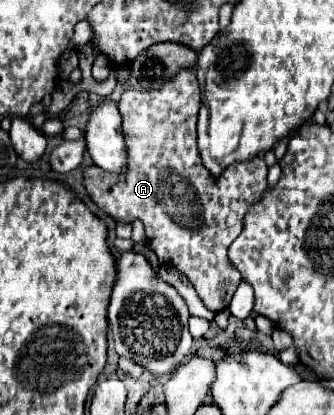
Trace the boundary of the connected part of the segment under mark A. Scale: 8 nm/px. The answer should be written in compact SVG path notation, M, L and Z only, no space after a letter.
M181 70L159 90L125 90L119 100L119 112L123 116L123 136L129 152L127 172L117 176L97 166L91 166L85 168L85 186L89 190L89 196L117 222L127 224L139 218L145 226L147 240L159 256L159 260L163 264L173 264L177 270L181 270L195 286L203 304L213 312L221 312L229 306L237 286L243 280L239 270L233 264L229 264L227 248L241 234L243 216L247 208L253 202L257 202L267 188L267 164L261 156L253 156L245 162L233 162L219 176L209 174L209 170L201 162L197 146L195 122L199 104L201 90L197 84L195 70Z

